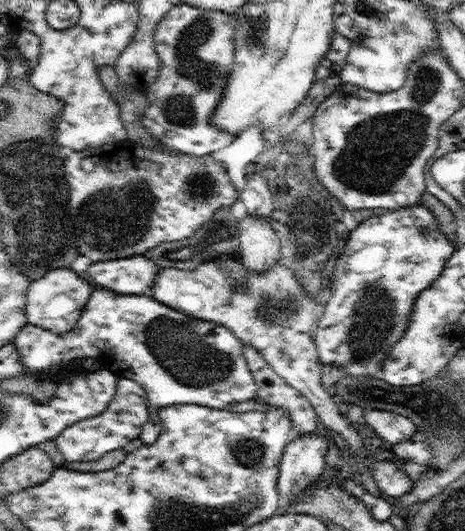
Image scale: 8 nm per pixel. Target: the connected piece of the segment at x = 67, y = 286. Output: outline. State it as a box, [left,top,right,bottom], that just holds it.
[26,267,93,333]

